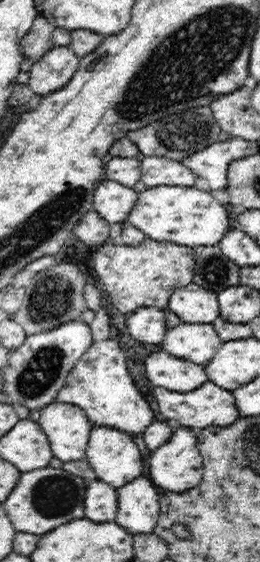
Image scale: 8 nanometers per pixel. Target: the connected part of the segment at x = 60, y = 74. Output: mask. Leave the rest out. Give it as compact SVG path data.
M57 47L49 49L46 55L43 55L37 63L30 68L29 85L35 94L46 96L61 89L75 75L80 65L80 58L72 52L70 47Z

